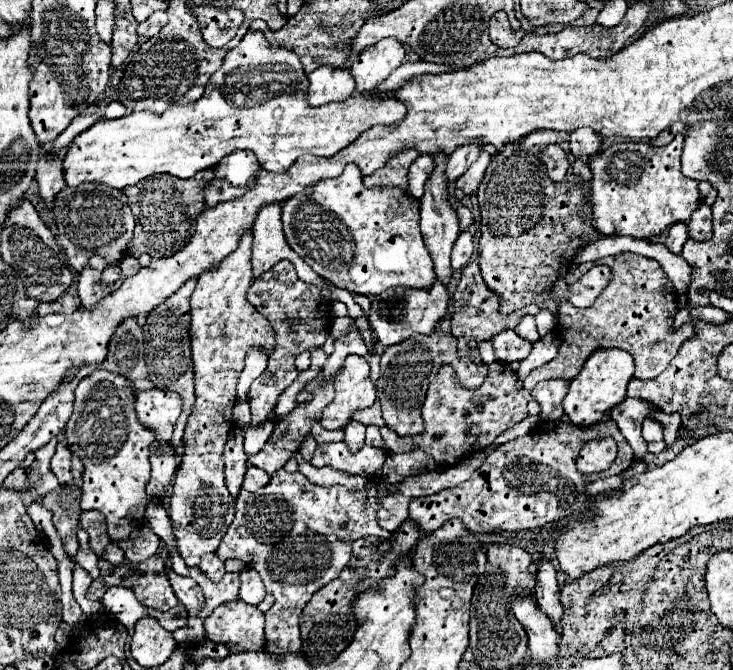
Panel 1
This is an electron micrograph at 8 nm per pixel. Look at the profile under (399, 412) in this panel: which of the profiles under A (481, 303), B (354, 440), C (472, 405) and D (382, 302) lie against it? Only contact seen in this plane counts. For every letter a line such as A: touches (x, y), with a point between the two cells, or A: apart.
A: touches (457, 348)
B: apart
C: touches (426, 393)
D: touches (408, 337)

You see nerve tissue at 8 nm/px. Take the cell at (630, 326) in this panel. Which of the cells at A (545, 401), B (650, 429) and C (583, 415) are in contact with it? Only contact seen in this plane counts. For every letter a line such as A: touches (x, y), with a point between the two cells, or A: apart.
A: touches (549, 379)
B: apart
C: touches (609, 348)

